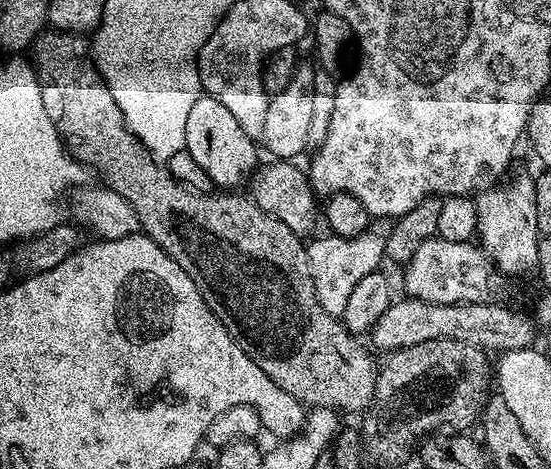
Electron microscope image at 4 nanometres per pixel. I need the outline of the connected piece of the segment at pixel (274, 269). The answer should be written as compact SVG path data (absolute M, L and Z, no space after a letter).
M46 28L34 39L32 43L33 50L32 65L34 73L38 75L38 82L42 85L44 112L48 112L52 124L57 128L59 134L62 135L67 151L73 154L83 166L89 168L93 173L95 170L103 178L104 181L102 182L109 189L115 190L120 196L124 196L124 200L128 200L128 204L132 204L132 208L138 217L141 233L150 238L164 252L168 252L168 256L172 256L172 260L176 260L176 264L180 264L180 268L184 268L184 272L188 272L188 276L192 276L192 280L196 284L196 288L200 288L200 296L204 296L208 308L212 308L212 312L218 317L220 324L224 324L224 328L228 328L230 335L237 340L240 348L244 348L244 352L254 361L256 368L261 368L264 371L264 376L268 376L268 380L272 380L284 392L288 392L288 396L296 396L296 400L307 408L329 408L339 412L347 410L350 414L356 413L357 410L360 410L360 412L365 411L375 400L376 364L374 366L373 360L370 359L371 351L365 345L362 347L358 343L361 341L351 334L335 315L324 312L324 308L318 302L316 288L312 284L312 272L308 268L307 243L299 235L294 234L292 228L287 228L285 224L280 224L280 220L268 216L268 212L264 212L249 197L243 196L243 198L240 198L236 195L238 194L236 192L199 192L192 190L188 186L183 186L170 173L169 169L162 167L161 170L158 167L161 165L156 161L154 155L138 141L138 138L126 126L122 110L116 104L116 100L112 100L112 92L106 87L106 81L98 73L98 68L94 64L91 43L83 35L72 34L68 30Z

